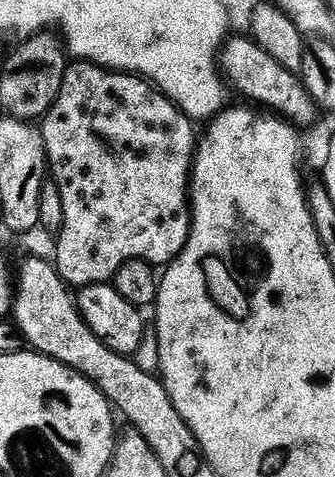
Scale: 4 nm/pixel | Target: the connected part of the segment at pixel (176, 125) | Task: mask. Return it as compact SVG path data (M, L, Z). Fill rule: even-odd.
M79 60L77 63L67 64L59 97L53 107L47 111L40 128L46 144L48 169L52 174L52 180L58 184L60 199L64 203L64 223L62 230L56 235L58 241L56 268L67 285L81 287L109 282L114 272L132 259L149 261L155 267L165 267L178 258L180 251L186 246L186 240L190 238L192 214L188 204L188 178L192 172L192 162L196 152L196 133L194 137L196 125L161 89L135 74L111 71L102 68L101 65L91 65L89 61Z

